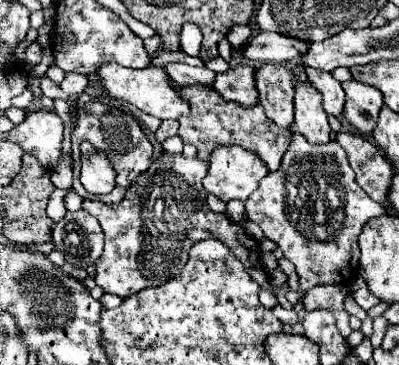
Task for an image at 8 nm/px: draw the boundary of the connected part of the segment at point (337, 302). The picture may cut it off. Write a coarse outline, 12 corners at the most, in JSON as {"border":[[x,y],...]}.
{"border":[[315,287],[307,291],[303,305],[329,309],[339,333],[351,335],[349,315],[343,309],[341,287]]}

